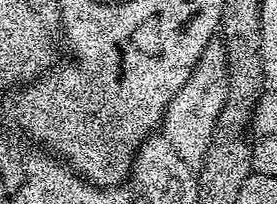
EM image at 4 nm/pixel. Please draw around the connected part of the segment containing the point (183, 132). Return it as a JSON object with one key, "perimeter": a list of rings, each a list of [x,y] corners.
{"perimeter":[[[214,42],[204,48],[191,78],[183,84],[179,93],[171,100],[165,110],[162,121],[163,134],[168,138],[183,162],[194,170],[200,170],[205,161],[219,114],[226,105],[230,90],[229,67],[227,66],[226,50],[222,43]]]}

